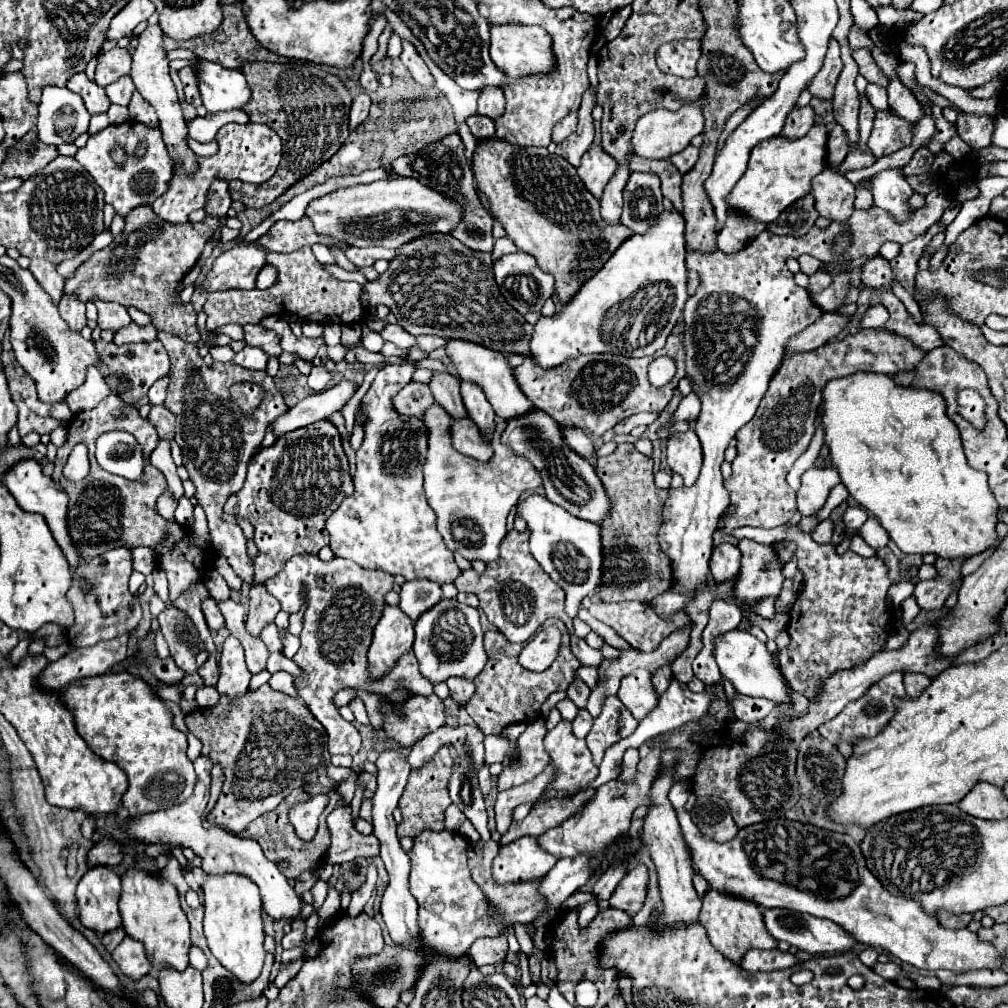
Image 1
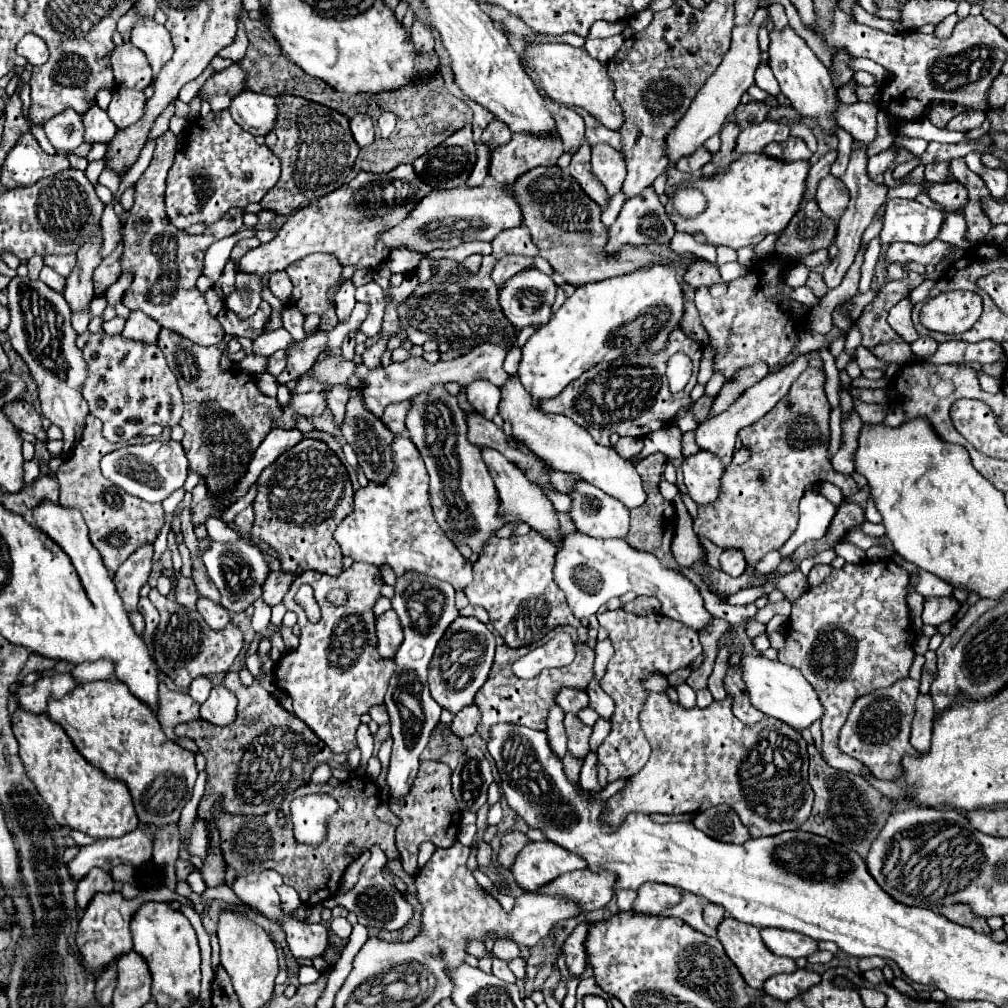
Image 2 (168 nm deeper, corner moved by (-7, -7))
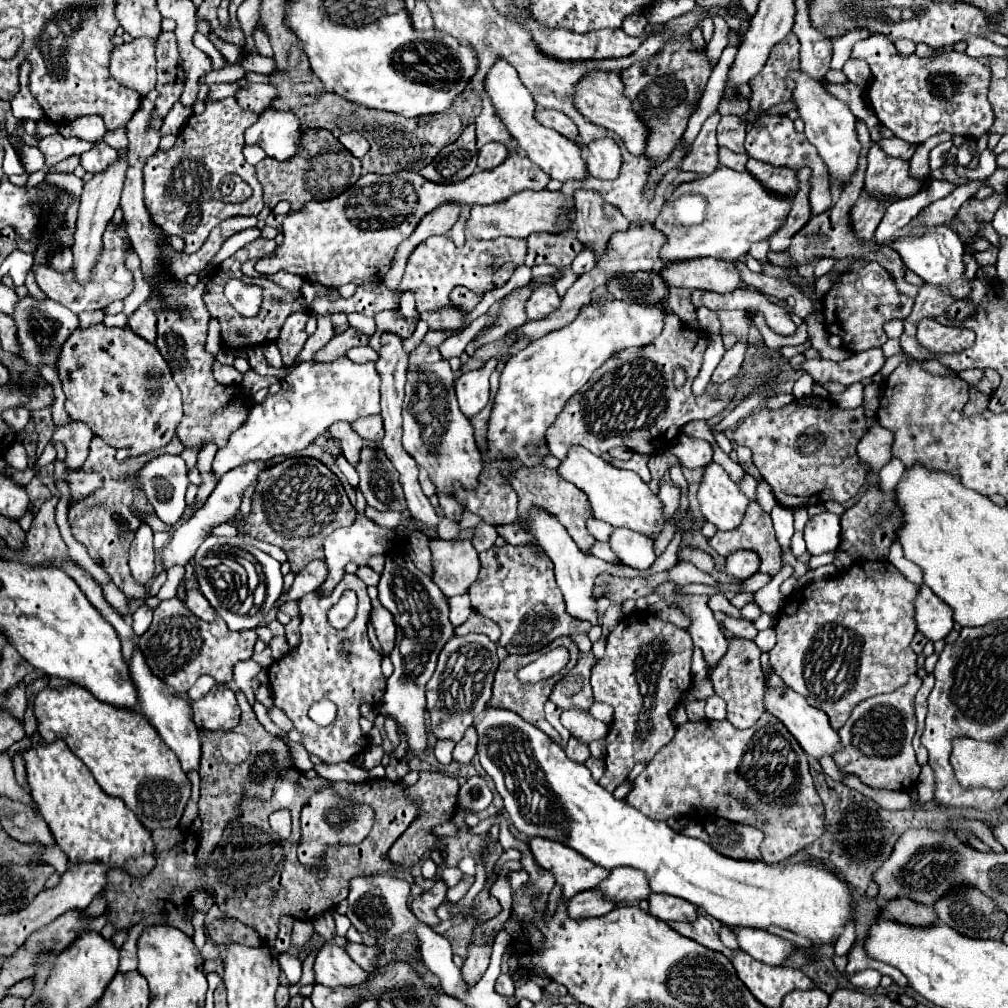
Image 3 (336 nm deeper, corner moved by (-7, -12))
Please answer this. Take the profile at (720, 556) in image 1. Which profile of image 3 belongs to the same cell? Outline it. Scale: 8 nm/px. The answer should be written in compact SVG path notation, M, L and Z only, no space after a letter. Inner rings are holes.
M741 549L727 555L725 559L725 573L735 581L743 581L751 577L753 573L757 573L757 567L759 567L759 555L755 551Z

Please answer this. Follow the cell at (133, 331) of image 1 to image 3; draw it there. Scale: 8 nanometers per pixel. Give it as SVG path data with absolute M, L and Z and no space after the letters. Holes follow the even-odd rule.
M143 303L127 321L127 327L149 343L155 343L155 325L157 325L157 319L153 311L149 311L147 303Z

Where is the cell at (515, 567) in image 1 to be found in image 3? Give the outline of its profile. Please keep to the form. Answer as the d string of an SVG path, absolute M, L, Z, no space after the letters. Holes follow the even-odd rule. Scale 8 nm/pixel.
M503 545L483 551L479 555L479 561L479 577L467 593L471 597L473 609L493 619L501 627L499 645L507 649L507 653L527 655L531 651L547 647L561 635L589 633L593 627L591 623L567 613L563 595L553 577L553 563L549 563L545 551L533 545Z

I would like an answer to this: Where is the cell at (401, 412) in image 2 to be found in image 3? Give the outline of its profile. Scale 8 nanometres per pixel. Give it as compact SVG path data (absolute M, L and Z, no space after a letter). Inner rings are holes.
M371 415L371 417L365 417L365 419L357 419L353 423L353 429L367 441L375 441L381 445L381 439L385 435L385 429L383 429L383 417L381 415Z

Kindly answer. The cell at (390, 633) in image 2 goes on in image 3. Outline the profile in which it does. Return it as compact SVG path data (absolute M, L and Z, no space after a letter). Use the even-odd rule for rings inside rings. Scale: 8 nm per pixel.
M385 607L373 609L371 611L371 623L375 627L375 633L377 633L377 639L381 643L383 653L389 655L389 651L393 651L393 643L395 643L393 615L389 615L389 611L385 611Z

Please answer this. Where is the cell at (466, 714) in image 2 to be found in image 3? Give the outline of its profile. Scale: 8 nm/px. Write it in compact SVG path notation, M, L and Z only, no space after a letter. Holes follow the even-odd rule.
M471 725L471 727L465 731L463 739L455 745L455 749L453 749L453 759L455 759L457 763L465 763L465 765L467 765L467 763L473 759L475 749L477 749L477 731L475 731L475 727Z

